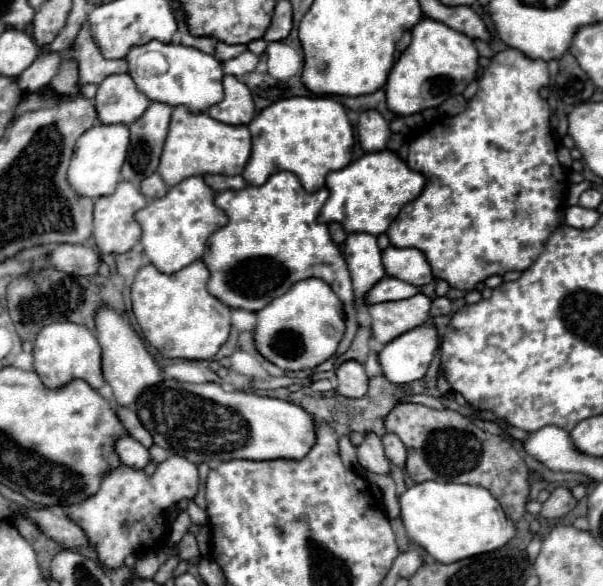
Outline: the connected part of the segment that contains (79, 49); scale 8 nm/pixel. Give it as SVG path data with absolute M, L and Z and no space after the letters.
M83 26L71 46L63 52L63 62L71 60L77 62L79 68L79 84L101 84L111 74L127 72L125 60L105 60L97 48L97 44L91 40L89 28Z

